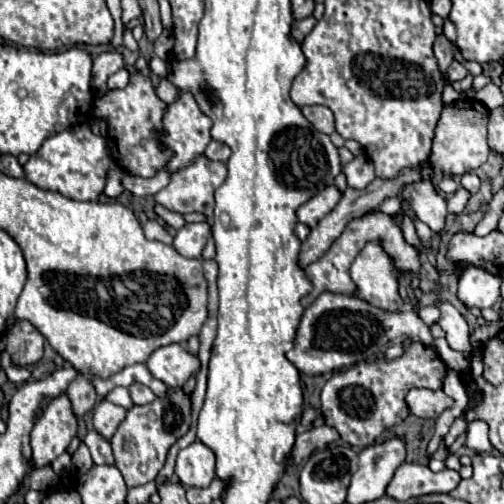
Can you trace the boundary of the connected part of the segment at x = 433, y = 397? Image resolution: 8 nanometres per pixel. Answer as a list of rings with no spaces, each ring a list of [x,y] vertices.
[[[412,389],[406,395],[406,403],[412,415],[424,419],[436,419],[444,409],[452,407],[452,399],[442,389]]]

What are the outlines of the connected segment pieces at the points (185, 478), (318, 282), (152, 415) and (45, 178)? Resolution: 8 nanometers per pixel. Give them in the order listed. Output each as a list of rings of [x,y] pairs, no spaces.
[[[196,439],[186,449],[180,449],[176,457],[176,475],[186,487],[208,487],[216,477],[214,453]]]
[[[370,211],[370,213],[366,213],[366,215],[358,217],[358,219],[352,219],[346,225],[344,233],[332,243],[332,247],[316,263],[310,263],[306,267],[306,273],[308,273],[310,281],[312,281],[312,285],[314,285],[314,289],[306,297],[302,297],[302,301],[300,301],[302,307],[306,309],[324,291],[342,293],[342,295],[354,295],[356,293],[356,285],[352,283],[352,277],[350,277],[350,265],[356,259],[356,255],[364,249],[364,245],[370,243],[370,241],[380,241],[382,243],[384,253],[388,253],[392,257],[394,267],[398,271],[402,271],[402,273],[406,271],[406,273],[418,275],[418,271],[420,271],[420,253],[418,253],[418,249],[414,245],[406,243],[404,235],[402,235],[402,229],[398,227],[398,223],[390,215],[384,215],[382,211]]]
[[[170,389],[164,399],[158,397],[148,405],[132,407],[110,441],[116,467],[120,469],[126,487],[132,489],[138,485],[146,485],[148,481],[154,481],[160,469],[164,467],[168,449],[174,445],[178,437],[182,437],[188,431],[188,427],[190,427],[190,395],[186,395],[182,389]]]
[[[88,125],[68,127],[62,133],[48,137],[40,151],[36,151],[28,163],[24,165],[26,179],[40,189],[56,191],[64,197],[78,201],[96,201],[104,191],[108,167],[114,163],[106,139],[102,135],[94,135]]]

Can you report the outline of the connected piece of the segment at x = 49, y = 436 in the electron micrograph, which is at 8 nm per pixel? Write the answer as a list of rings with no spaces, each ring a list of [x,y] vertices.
[[[60,395],[48,403],[40,419],[36,421],[30,447],[34,467],[50,465],[58,455],[66,451],[70,441],[76,437],[76,415],[68,401],[68,395]]]

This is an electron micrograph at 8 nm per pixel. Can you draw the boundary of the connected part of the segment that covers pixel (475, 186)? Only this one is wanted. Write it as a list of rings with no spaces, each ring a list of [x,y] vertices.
[[[468,172],[461,177],[461,185],[468,191],[476,193],[480,189],[481,180],[476,174]]]

